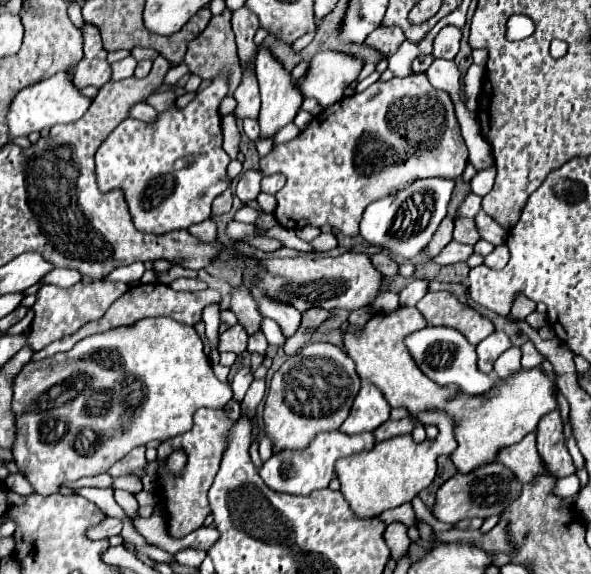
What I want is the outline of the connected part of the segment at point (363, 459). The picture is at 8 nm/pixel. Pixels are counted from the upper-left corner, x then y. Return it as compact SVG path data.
M449 417L445 419L445 431L441 431L433 441L425 439L423 443L415 443L411 435L399 435L381 441L369 451L361 451L337 461L341 493L345 495L355 515L377 517L387 509L409 503L421 489L425 489L435 477L435 459L439 455L451 455L455 447L457 441L453 437L453 421Z

